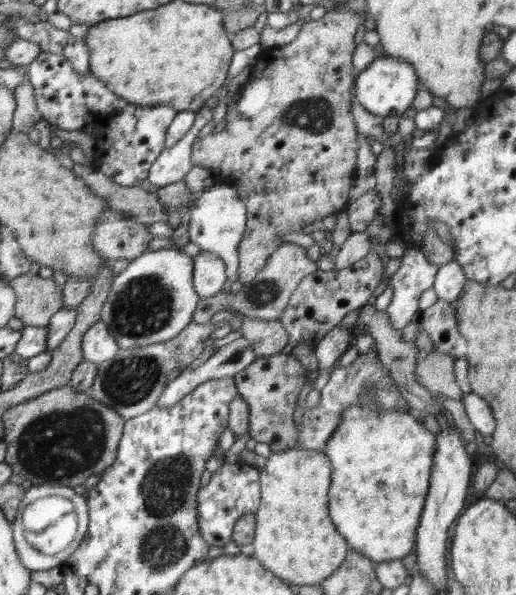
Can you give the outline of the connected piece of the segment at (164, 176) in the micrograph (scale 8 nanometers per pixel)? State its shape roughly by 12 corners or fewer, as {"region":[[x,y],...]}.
{"region":[[199,108],[190,130],[165,148],[148,182],[160,187],[182,180],[193,167],[191,152],[214,109]]}

